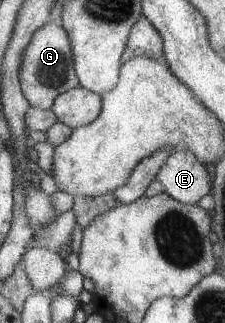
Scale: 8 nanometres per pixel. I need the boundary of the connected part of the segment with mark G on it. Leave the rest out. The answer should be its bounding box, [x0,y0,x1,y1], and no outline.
[18,22,78,109]

